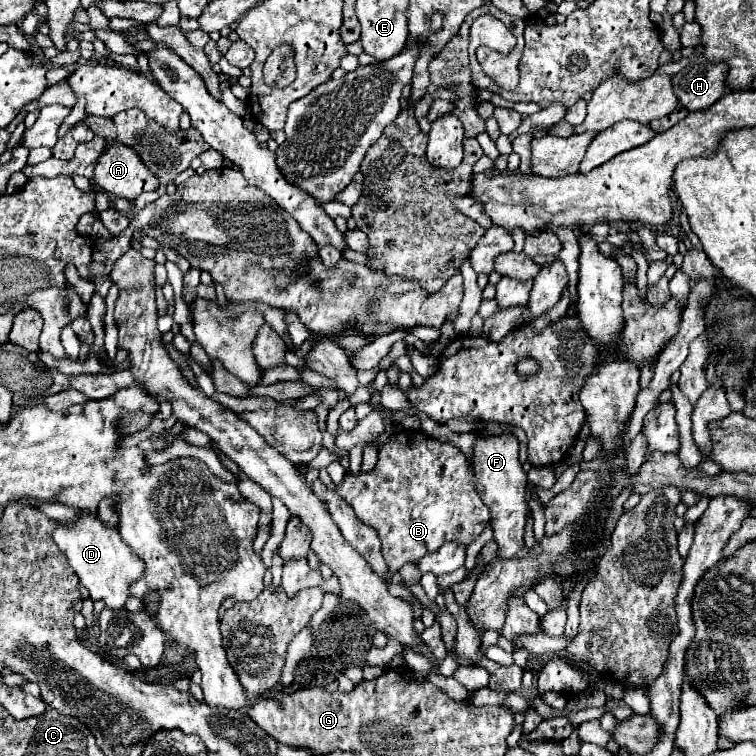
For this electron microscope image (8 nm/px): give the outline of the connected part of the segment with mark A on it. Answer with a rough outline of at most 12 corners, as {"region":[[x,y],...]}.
{"region":[[105,139],[93,183],[133,201],[159,177],[135,149]]}

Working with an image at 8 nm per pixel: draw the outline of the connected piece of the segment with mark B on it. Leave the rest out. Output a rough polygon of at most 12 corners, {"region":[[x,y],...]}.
{"region":[[401,429],[337,493],[389,571],[491,519],[467,455]]}

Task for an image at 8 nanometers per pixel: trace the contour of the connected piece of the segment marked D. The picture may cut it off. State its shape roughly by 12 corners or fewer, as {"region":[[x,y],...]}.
{"region":[[77,511],[53,541],[93,601],[121,609],[139,559],[97,515]]}

